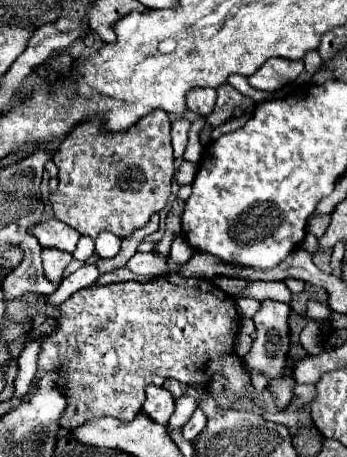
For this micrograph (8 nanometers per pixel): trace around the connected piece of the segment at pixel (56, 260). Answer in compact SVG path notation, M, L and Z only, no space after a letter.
M45 247L43 249L43 269L49 281L59 283L63 279L63 251L55 247Z

